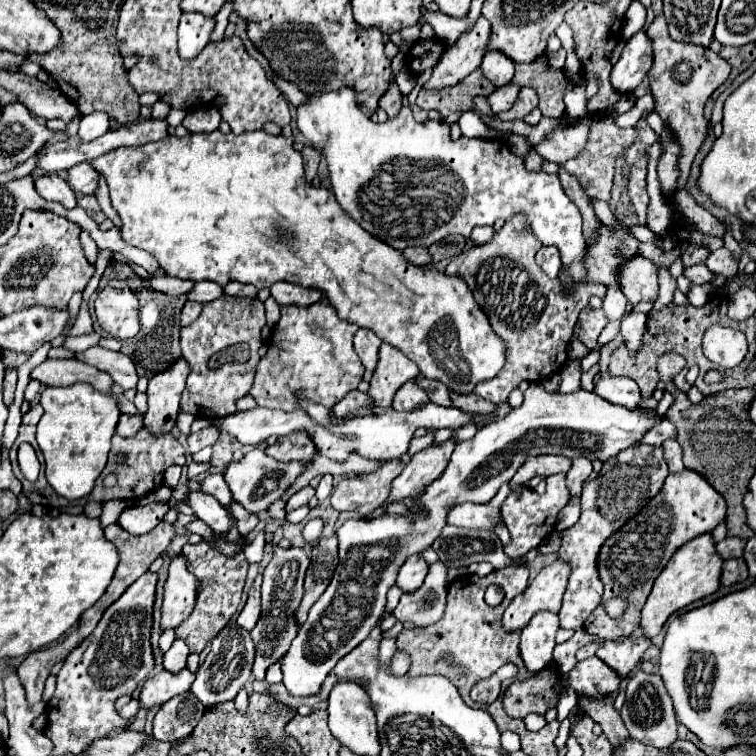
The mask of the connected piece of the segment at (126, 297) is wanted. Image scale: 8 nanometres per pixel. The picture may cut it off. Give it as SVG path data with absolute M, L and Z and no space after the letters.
M112 281L102 289L96 299L98 323L116 339L136 337L138 323L138 299L128 289L126 281Z

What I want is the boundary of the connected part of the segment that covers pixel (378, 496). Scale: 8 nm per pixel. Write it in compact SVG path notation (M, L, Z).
M392 459L372 473L344 477L332 491L332 507L336 511L356 511L358 515L378 509L390 495L390 483L402 473L402 469L404 463Z

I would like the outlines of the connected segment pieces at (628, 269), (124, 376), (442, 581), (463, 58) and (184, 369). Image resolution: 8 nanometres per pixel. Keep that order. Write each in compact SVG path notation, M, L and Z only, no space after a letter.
M640 255L630 257L620 265L620 291L636 305L640 301L656 301L658 297L658 267Z
M90 347L84 353L78 353L78 359L104 371L110 373L110 377L122 385L124 389L134 389L138 383L138 375L136 375L136 367L132 363L130 357L126 357L124 353L116 353L116 351L108 351L102 347Z
M436 561L430 565L430 573L426 575L422 587L414 593L404 593L392 615L402 623L412 621L418 627L434 625L436 621L440 621L446 609L446 593L446 567L442 561Z
M480 17L470 33L462 33L458 41L444 53L432 71L432 77L424 83L424 89L448 89L458 85L468 73L480 67L486 43L490 39L490 23Z
M178 359L168 371L158 373L148 383L148 411L144 413L144 427L150 433L170 433L180 411L180 395L186 385L190 369L184 359Z

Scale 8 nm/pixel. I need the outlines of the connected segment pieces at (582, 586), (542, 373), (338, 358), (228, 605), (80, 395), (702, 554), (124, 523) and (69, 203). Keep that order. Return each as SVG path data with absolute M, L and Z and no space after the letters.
M634 445L630 449L624 449L616 457L608 459L598 477L584 483L582 489L582 515L578 523L564 531L562 545L558 551L558 559L568 561L570 565L570 577L568 587L564 593L564 603L560 609L560 627L562 629L582 629L586 617L602 605L602 583L598 579L596 571L596 559L602 543L620 529L630 517L634 517L664 485L664 479L668 475L668 465L662 457L662 447L650 447L650 445Z
M516 215L494 233L492 241L462 251L446 267L448 275L460 275L466 279L482 311L488 315L490 325L508 343L508 361L502 371L474 389L476 395L496 405L506 403L508 395L520 381L542 381L568 363L568 347L578 313L588 307L592 295L604 297L606 293L606 285L594 281L584 281L572 287L572 293L564 293L560 281L550 279L536 265L534 255L540 247L540 241L536 241L528 229L528 221Z
M326 299L310 307L282 307L282 317L270 335L268 355L258 363L250 395L258 405L266 403L284 411L298 409L298 399L310 399L332 409L336 401L358 387L364 373L352 347L356 331L358 325L340 319Z
M202 541L200 545L186 543L180 551L180 555L188 561L192 575L196 575L196 579L200 581L200 593L196 595L194 611L190 613L190 617L186 621L182 621L174 629L174 633L176 633L176 639L182 639L188 645L190 653L200 653L206 647L206 643L212 641L236 613L236 609L240 605L246 571L248 571L248 561L244 559L244 553L238 553L236 557L228 559L228 557L220 555L216 549L212 549L206 541Z
M76 383L68 387L46 387L40 395L40 405L44 407L44 415L38 423L36 441L46 461L48 483L68 501L90 495L106 465L110 439L120 417L116 401L88 383Z
M700 535L692 541L688 541L688 545L684 545L680 551L676 551L672 561L668 561L668 565L656 579L656 585L652 587L652 593L642 609L640 627L644 631L644 637L648 637L648 639L656 637L672 613L676 613L678 609L682 609L694 601L700 601L712 593L716 593L720 587L722 563L724 561L720 561L720 555L714 549L712 535Z
M150 503L150 505L136 505L136 507L126 507L116 525L120 525L124 531L132 535L144 535L150 529L154 529L162 517L168 513L168 503Z
M42 175L38 179L34 179L36 191L46 199L46 201L58 201L62 203L66 209L74 209L76 207L76 197L74 191L68 187L68 183L64 179L60 179L58 175Z

